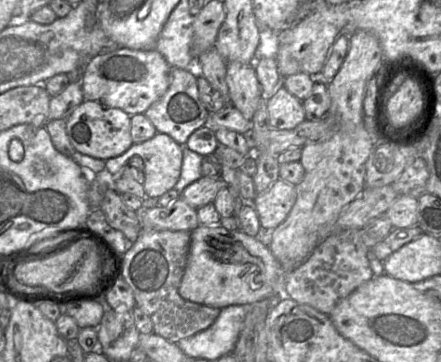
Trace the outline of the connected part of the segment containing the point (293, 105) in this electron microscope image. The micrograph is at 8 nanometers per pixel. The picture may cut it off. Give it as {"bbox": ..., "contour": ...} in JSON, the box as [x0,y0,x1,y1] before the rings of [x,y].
{"bbox":[267,85,305,130],"contour":[[[280,85],[267,100],[269,125],[275,130],[290,130],[302,123],[305,110],[302,101]]]}

